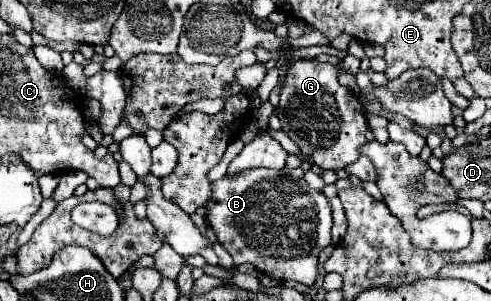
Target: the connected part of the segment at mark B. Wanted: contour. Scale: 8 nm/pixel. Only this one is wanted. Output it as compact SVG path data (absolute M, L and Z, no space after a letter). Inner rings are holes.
M252 168L224 176L212 182L210 188L212 196L204 204L206 220L236 264L248 262L258 272L282 282L316 282L318 254L324 246L332 244L332 208L322 192L310 188L304 180L294 180L290 174L270 168ZM274 252L284 254L280 256L278 272Z

